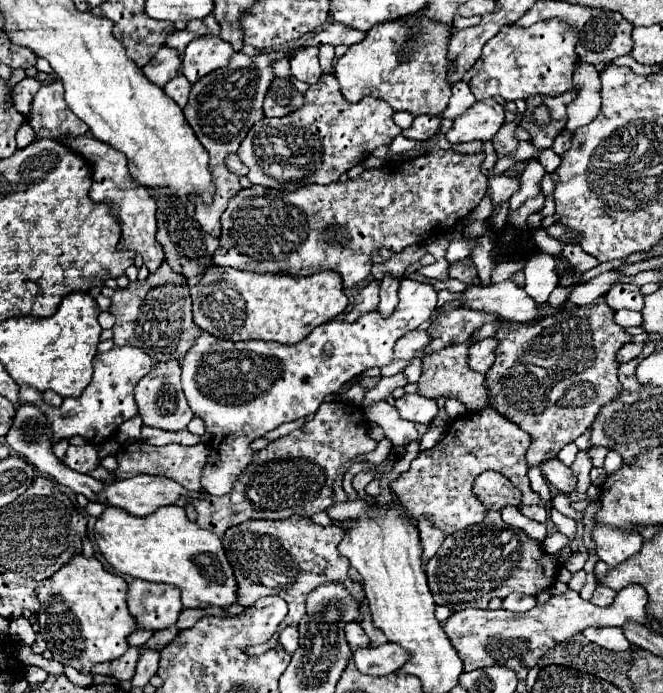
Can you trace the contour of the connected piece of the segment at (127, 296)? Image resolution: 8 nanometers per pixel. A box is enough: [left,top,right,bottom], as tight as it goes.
[108,262,202,362]

